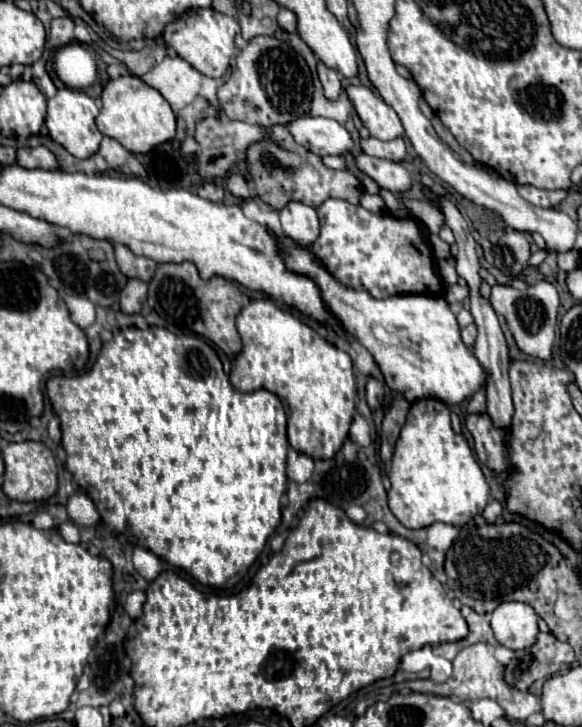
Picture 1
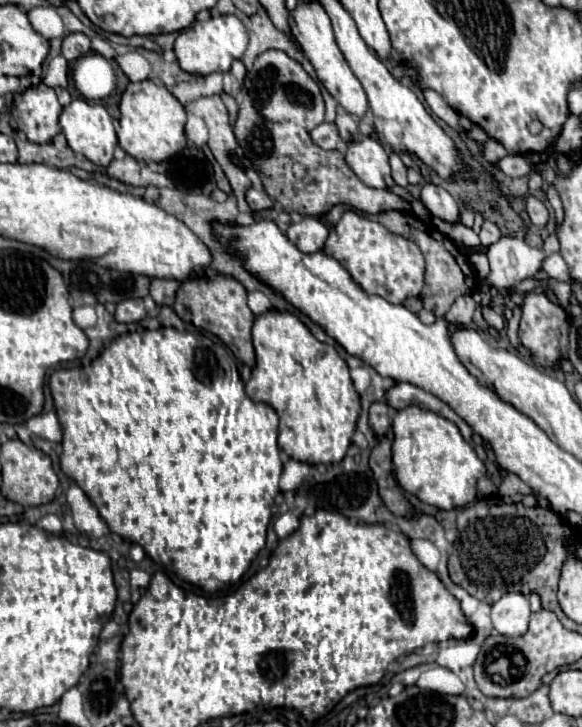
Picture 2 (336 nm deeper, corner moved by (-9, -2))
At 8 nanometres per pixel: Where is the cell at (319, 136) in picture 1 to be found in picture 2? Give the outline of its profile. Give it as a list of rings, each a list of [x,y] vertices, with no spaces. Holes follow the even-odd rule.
[[[374,138],[352,140],[346,148],[346,164],[354,174],[372,188],[392,188],[394,180],[390,176],[388,152]]]

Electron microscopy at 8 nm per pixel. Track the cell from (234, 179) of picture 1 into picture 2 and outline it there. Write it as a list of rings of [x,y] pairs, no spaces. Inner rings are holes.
[[[250,188],[248,194],[246,194],[246,202],[250,204],[250,208],[252,208],[254,212],[272,208],[272,198],[270,198],[264,190],[254,190],[254,188]]]

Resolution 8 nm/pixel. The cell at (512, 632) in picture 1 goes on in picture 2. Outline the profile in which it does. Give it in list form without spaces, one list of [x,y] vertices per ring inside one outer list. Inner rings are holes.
[[[520,592],[504,594],[492,604],[492,624],[504,636],[522,636],[528,630],[530,604]]]

